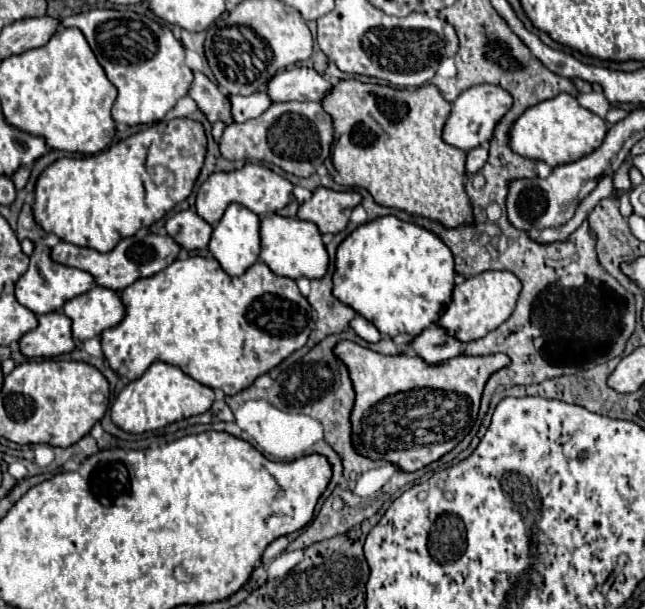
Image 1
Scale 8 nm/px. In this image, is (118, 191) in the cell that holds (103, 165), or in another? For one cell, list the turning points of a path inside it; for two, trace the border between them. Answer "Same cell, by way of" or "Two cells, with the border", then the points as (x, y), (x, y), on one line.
Same cell, by way of (118, 179)

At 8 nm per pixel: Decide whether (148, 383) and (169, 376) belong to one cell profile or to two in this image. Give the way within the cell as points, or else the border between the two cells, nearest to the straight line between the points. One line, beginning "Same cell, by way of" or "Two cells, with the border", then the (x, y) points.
Same cell, by way of (159, 380)

